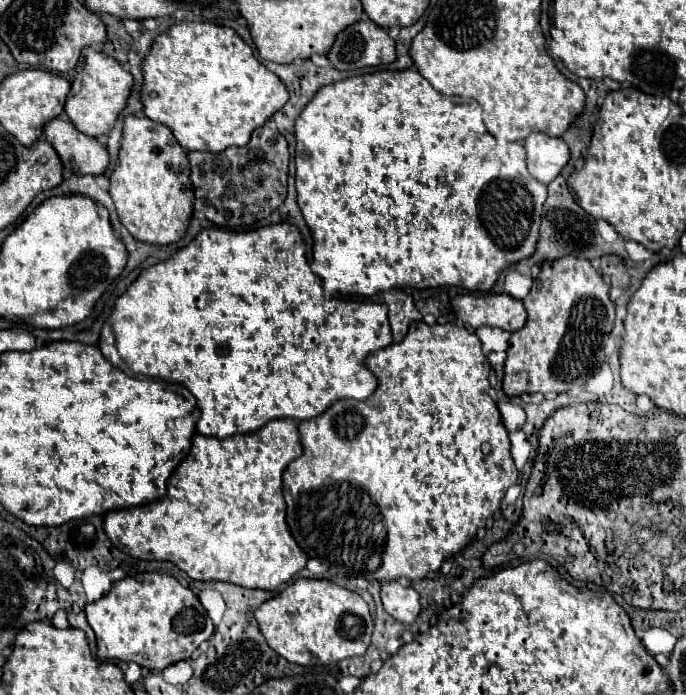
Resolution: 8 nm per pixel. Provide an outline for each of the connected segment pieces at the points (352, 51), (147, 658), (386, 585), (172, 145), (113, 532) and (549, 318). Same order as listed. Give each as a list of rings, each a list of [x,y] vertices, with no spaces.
[[[362,18],[338,36],[328,58],[334,68],[346,72],[366,66],[392,64],[396,60],[396,44],[388,36],[388,30],[368,18]]]
[[[144,572],[134,578],[126,576],[112,584],[110,592],[102,596],[98,602],[86,604],[86,618],[92,626],[98,642],[98,658],[100,660],[122,660],[122,662],[136,662],[148,670],[164,670],[174,662],[188,660],[196,648],[208,640],[214,632],[212,620],[206,616],[198,596],[184,588],[176,578],[160,574],[160,572]]]
[[[382,582],[382,604],[384,610],[402,624],[414,624],[420,616],[420,594],[410,588],[402,586],[400,582]]]
[[[144,118],[124,120],[120,162],[110,176],[110,196],[128,232],[142,242],[166,246],[184,238],[194,212],[194,186],[190,182],[190,160],[170,128]]]
[[[290,418],[270,420],[252,434],[236,434],[224,440],[194,434],[190,456],[176,468],[166,496],[146,506],[108,512],[104,530],[110,532],[110,540],[118,550],[142,560],[170,560],[192,580],[222,580],[242,588],[276,590],[308,562],[286,524],[282,494],[282,474],[296,456],[302,456],[302,444],[298,422]]]
[[[564,256],[564,258],[558,258],[558,260],[542,262],[540,274],[534,280],[534,286],[532,286],[530,294],[522,302],[524,302],[526,312],[528,312],[528,322],[524,324],[524,328],[512,332],[508,358],[506,358],[506,364],[504,364],[504,392],[508,396],[522,396],[522,394],[536,394],[536,392],[540,392],[540,394],[548,394],[548,392],[574,394],[574,392],[584,390],[584,384],[588,382],[588,378],[608,360],[608,346],[606,344],[608,344],[608,338],[610,338],[610,332],[612,332],[612,324],[614,324],[614,302],[610,300],[610,284],[604,282],[602,274],[598,270],[594,270],[588,260],[582,260],[582,258],[576,258],[576,256]]]

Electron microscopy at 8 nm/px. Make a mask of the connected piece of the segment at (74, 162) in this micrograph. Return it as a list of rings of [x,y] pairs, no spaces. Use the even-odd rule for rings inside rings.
[[[68,118],[50,120],[44,126],[44,138],[58,152],[64,170],[70,174],[104,174],[110,164],[110,154],[96,138],[82,134]]]

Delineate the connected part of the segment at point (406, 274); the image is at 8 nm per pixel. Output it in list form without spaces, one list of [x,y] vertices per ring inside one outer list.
[[[382,70],[374,74],[352,76],[318,90],[314,100],[302,110],[296,120],[296,190],[298,206],[314,236],[312,271],[320,280],[324,292],[342,298],[351,295],[374,296],[390,288],[436,288],[462,286],[472,292],[490,292],[502,270],[530,258],[538,244],[542,208],[548,198],[548,188],[534,180],[526,168],[526,148],[522,142],[498,142],[486,132],[482,110],[476,100],[460,96],[444,96],[426,82],[418,70]]]

